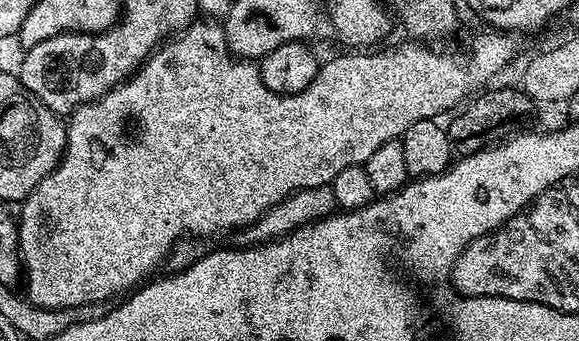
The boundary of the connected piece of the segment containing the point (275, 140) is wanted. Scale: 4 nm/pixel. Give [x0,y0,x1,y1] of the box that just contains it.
[18,18,515,310]

